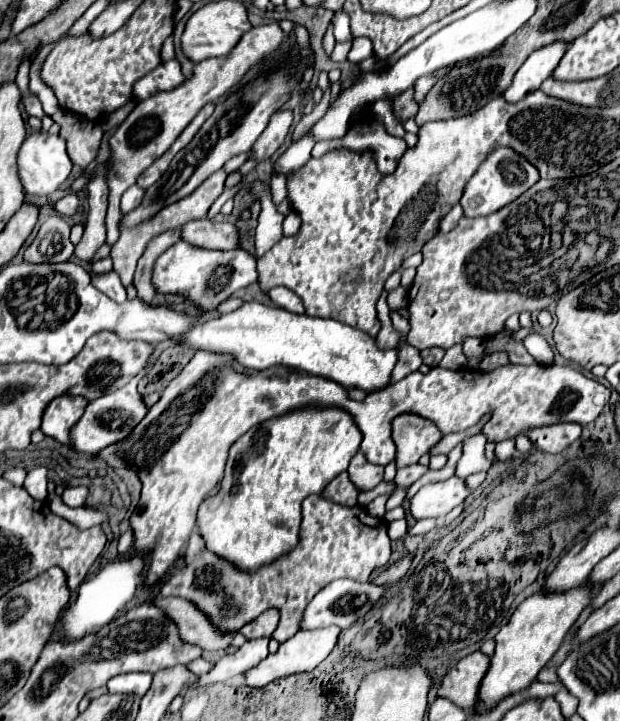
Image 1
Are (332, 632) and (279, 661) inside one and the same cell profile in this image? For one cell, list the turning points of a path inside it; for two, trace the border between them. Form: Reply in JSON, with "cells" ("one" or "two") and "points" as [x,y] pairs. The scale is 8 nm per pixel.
{"cells":"one","points":[[306,650]]}

